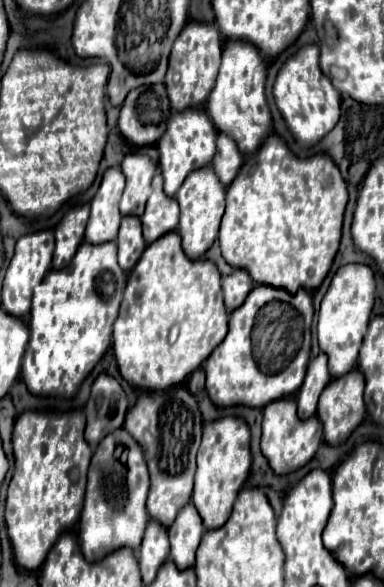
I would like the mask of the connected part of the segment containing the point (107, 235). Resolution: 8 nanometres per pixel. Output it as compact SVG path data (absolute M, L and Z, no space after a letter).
M110 166L100 182L96 196L90 202L90 218L86 226L86 240L102 244L116 240L120 228L120 194L124 188L124 174L120 166Z

